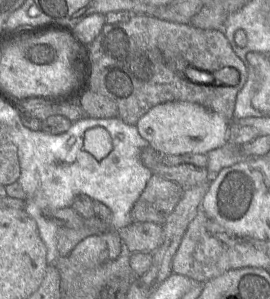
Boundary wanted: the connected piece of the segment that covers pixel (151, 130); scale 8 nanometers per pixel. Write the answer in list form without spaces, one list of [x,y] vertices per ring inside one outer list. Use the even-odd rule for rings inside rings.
[[[170,101],[152,107],[137,122],[136,127],[150,146],[170,155],[207,154],[227,143],[230,121],[197,103]]]

